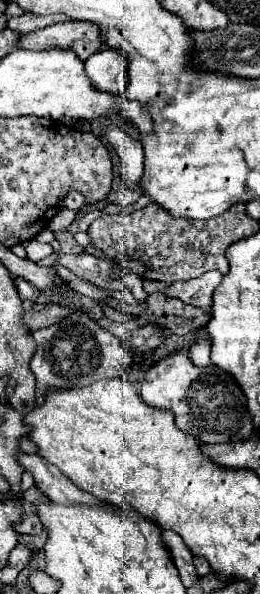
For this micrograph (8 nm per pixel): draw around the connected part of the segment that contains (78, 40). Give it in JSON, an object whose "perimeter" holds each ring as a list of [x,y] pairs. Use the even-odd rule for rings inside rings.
{"perimeter":[[[66,21],[56,23],[44,29],[30,31],[18,39],[20,49],[48,51],[48,49],[70,49],[82,61],[100,49],[100,31],[96,25],[88,25],[86,21]]]}

